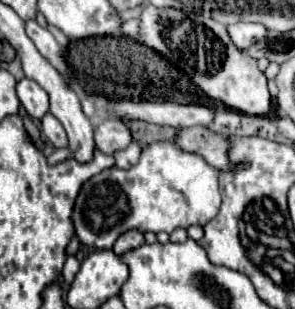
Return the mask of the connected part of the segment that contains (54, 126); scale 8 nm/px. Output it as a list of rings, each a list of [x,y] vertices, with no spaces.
[[[47,113],[43,119],[41,119],[41,131],[43,131],[43,135],[51,141],[51,145],[53,147],[67,147],[67,135],[65,135],[65,129],[63,129],[63,125],[51,115],[51,113]]]

